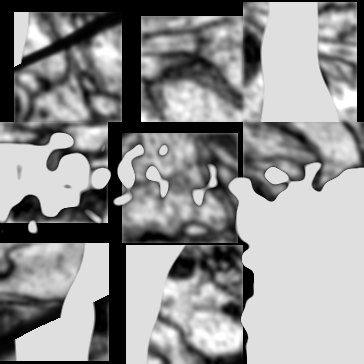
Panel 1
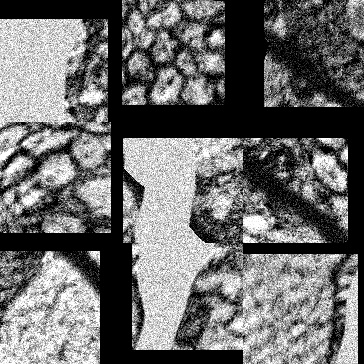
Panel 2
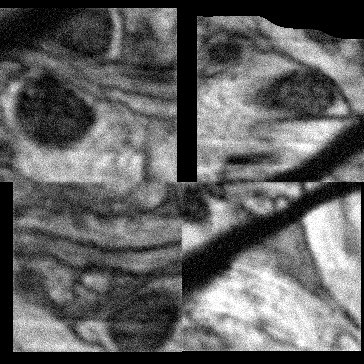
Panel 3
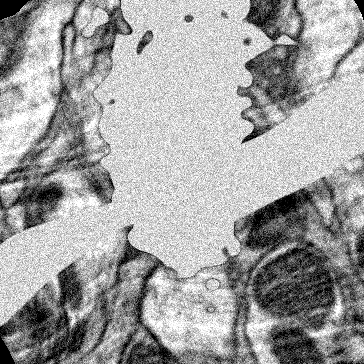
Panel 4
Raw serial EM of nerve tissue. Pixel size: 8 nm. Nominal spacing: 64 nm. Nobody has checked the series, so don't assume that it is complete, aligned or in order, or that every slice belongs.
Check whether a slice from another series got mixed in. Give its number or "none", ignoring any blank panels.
2

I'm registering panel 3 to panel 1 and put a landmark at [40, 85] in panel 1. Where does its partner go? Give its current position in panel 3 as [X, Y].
[135, 12]

